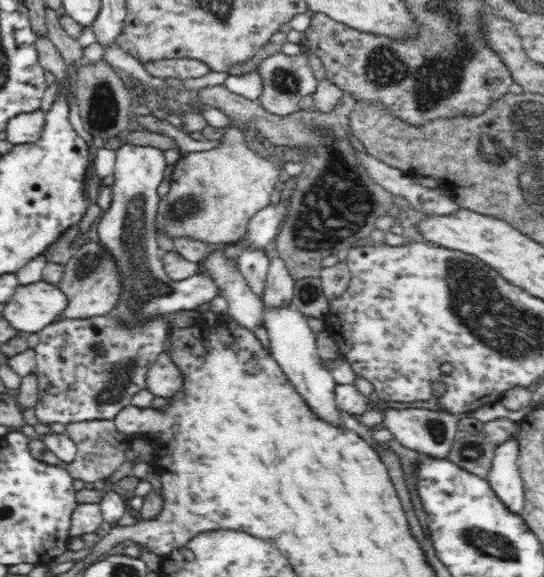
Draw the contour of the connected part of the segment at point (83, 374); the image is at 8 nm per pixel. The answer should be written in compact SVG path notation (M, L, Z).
M165 315L150 318L138 326L125 326L117 316L92 318L64 318L56 320L37 332L40 343L36 351L36 378L39 394L35 415L40 423L48 425L59 422L82 422L82 420L113 420L127 406L132 404L132 396L147 388L147 374L158 357L166 352L171 326Z

